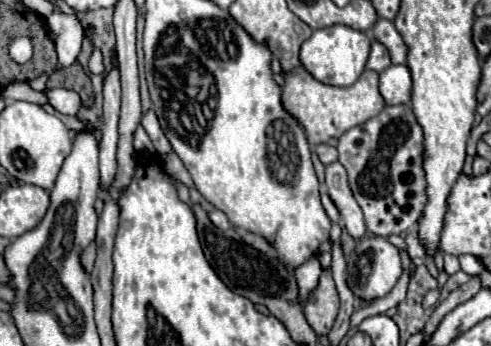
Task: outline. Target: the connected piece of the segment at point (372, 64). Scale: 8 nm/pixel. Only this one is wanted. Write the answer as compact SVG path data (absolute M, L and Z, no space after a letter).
M373 42L371 54L369 54L369 60L367 60L367 68L375 70L375 72L383 72L389 66L391 66L391 58L389 58L385 46L379 44L379 42Z

